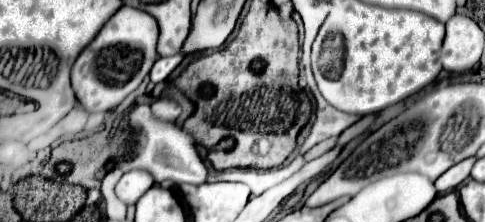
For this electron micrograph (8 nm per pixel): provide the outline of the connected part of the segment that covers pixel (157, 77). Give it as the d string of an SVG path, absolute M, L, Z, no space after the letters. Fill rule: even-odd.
M180 53L174 55L174 57L160 57L160 59L154 63L152 71L150 71L150 81L152 81L152 83L166 81L168 75L182 63L182 59L184 59L184 57L182 57Z

